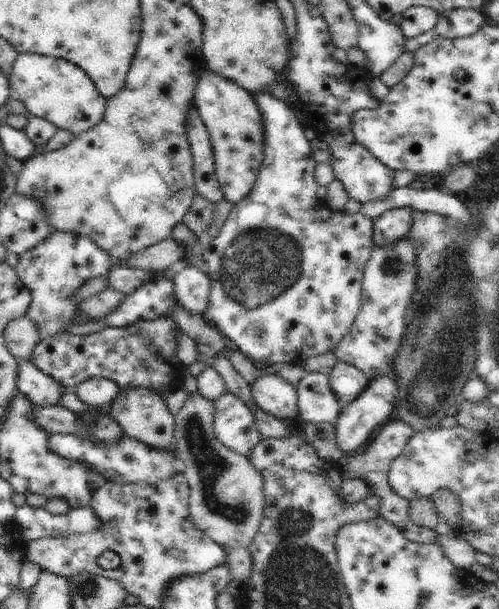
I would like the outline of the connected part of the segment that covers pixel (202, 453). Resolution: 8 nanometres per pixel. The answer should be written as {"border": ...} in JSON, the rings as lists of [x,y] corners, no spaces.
{"border":[[[199,391],[187,397],[175,418],[175,455],[186,464],[185,476],[189,483],[189,514],[195,528],[204,532],[226,552],[248,548],[259,530],[265,508],[264,477],[253,466],[248,456],[237,454],[217,440],[213,432],[214,402],[203,398]]]}

